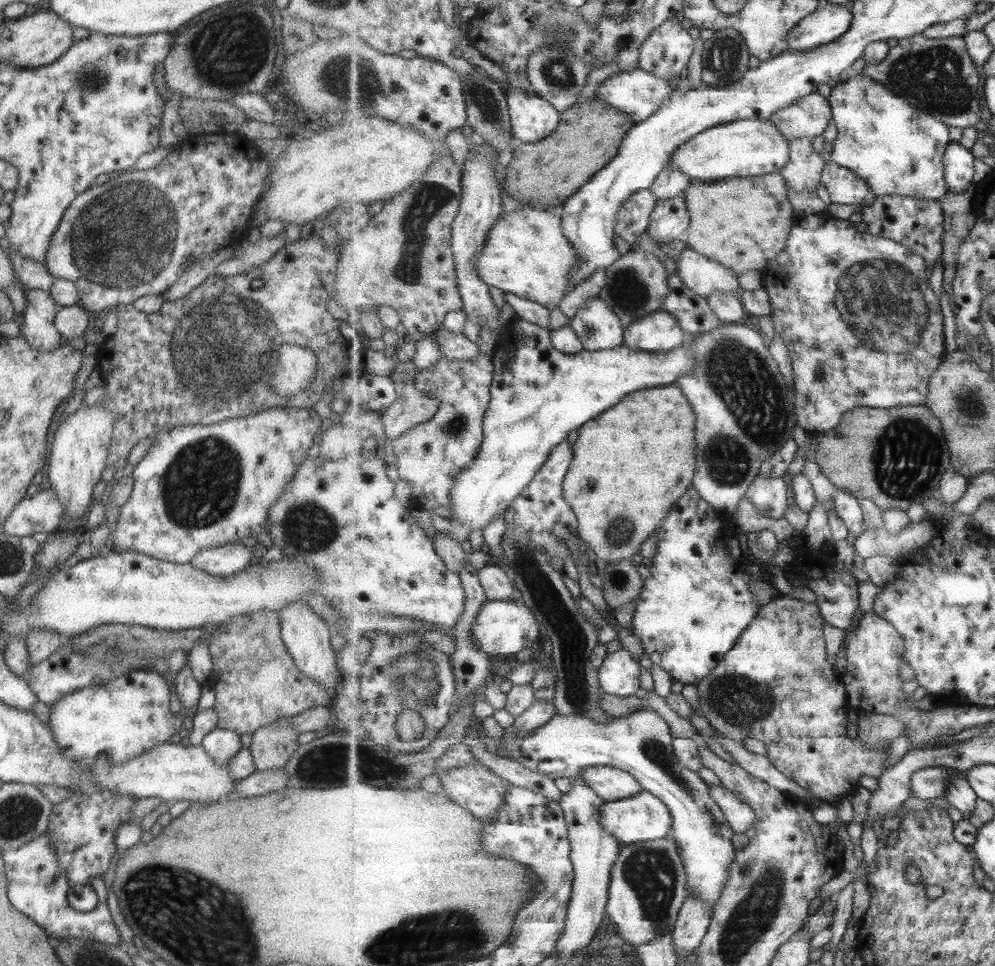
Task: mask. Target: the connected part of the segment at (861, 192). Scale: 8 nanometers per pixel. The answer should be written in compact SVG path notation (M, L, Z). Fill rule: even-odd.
M832 160L826 162L822 184L835 204L861 204L870 191L865 179Z

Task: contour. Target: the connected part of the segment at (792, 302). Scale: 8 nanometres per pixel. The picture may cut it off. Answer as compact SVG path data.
M798 214L796 225L790 234L786 250L770 262L768 268L761 272L763 288L772 302L771 318L775 333L779 333L790 348L794 372L794 393L798 424L813 434L822 433L840 425L844 414L851 409L869 407L888 409L909 405L927 405L930 382L944 361L945 334L943 334L943 312L939 297L929 287L929 266L920 254L914 254L910 248L897 244L890 238L873 236L863 227L850 221L837 220L827 214Z

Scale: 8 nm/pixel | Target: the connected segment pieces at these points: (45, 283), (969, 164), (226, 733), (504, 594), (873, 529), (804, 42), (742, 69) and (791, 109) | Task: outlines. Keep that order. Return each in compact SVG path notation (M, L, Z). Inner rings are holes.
M9 246L7 248L8 257L16 277L24 288L43 290L49 292L53 277L47 272L45 265L41 262L35 262L30 258L21 256Z
M951 142L944 155L946 181L951 191L960 193L973 183L975 156L960 142Z
M217 726L203 736L200 745L219 766L226 766L228 760L242 747L240 734Z
M491 561L480 571L480 581L489 601L510 600L516 594L512 578L499 563Z
M868 499L860 500L860 504L867 531L853 539L853 546L864 560L877 556L903 558L919 548L925 548L933 537L937 537L934 521L929 518L920 523L911 522L898 535L891 533L885 528L884 511L881 508Z
M823 3L814 14L799 22L795 30L791 30L788 52L795 53L795 51L817 49L817 47L836 42L849 32L852 24L853 10L850 3L844 6L841 4Z
M723 28L705 41L703 64L704 85L731 86L749 72L748 42L733 28Z
M815 92L801 97L791 106L779 109L770 118L789 140L789 143L798 138L814 139L825 134L829 122L833 119L830 101Z

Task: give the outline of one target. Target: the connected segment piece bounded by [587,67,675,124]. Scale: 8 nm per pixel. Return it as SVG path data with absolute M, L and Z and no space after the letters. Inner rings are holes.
M639 67L635 70L629 70L629 72L620 72L613 75L610 79L603 81L592 96L587 98L608 102L611 106L628 114L629 118L632 118L636 124L647 120L653 113L656 113L661 105L668 101L669 95L674 89L674 82L659 78L657 75L653 75Z

